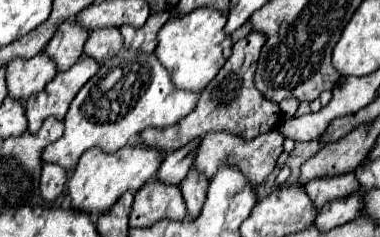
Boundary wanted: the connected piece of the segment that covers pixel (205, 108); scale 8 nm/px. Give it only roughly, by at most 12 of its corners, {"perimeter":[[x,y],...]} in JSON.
{"perimeter":[[266,37],[232,47],[186,119],[140,133],[172,153],[214,131],[250,141],[278,125],[280,107],[254,87]]}

